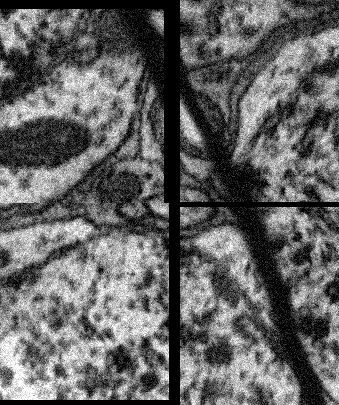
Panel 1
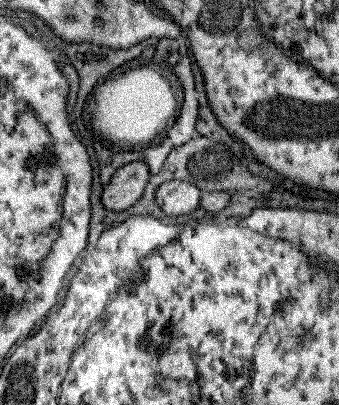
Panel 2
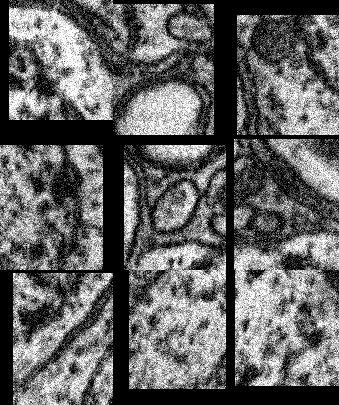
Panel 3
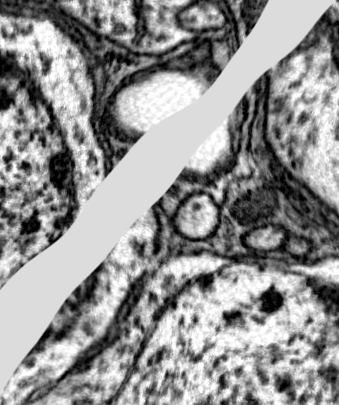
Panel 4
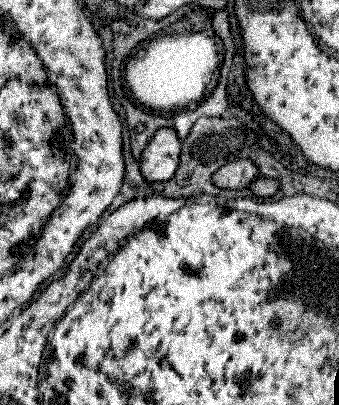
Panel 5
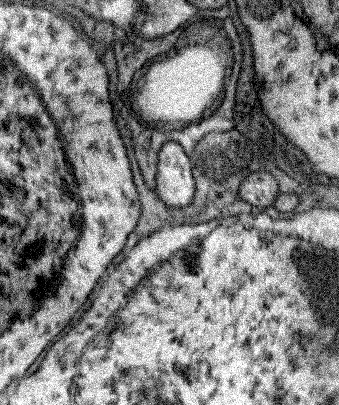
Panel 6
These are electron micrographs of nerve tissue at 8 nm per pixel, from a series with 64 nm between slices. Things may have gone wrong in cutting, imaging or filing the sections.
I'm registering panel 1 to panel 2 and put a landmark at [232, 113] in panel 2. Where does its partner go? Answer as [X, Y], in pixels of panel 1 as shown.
[97, 134]

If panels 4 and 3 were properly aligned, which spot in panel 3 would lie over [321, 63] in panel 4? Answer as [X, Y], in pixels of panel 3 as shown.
[304, 71]

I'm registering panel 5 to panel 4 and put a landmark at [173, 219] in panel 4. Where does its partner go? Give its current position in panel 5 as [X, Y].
[132, 161]

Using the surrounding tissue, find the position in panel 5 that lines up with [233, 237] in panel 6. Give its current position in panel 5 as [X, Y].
[207, 217]

